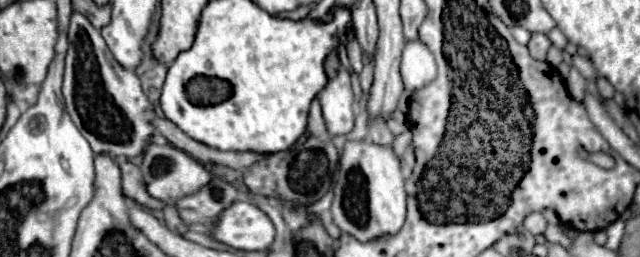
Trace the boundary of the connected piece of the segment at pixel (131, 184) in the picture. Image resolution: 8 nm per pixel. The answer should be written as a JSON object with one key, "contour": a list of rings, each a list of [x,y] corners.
{"contour":[[[122,159],[120,161],[120,171],[122,171],[122,193],[138,203],[142,203],[144,207],[158,207],[162,209],[164,203],[158,203],[156,199],[150,199],[150,195],[146,195],[146,185],[144,185],[144,179],[142,179],[142,173],[136,165],[132,165],[130,161]]]}

